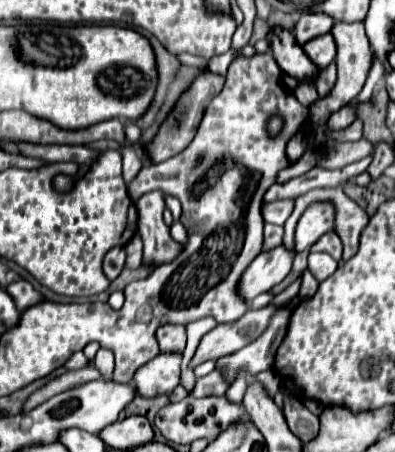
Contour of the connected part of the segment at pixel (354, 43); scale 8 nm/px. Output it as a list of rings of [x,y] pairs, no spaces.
[[[336,22],[334,28],[332,28],[332,36],[336,40],[336,48],[338,48],[338,56],[336,56],[336,66],[338,66],[338,80],[336,80],[336,86],[334,90],[330,92],[328,98],[322,98],[322,100],[316,100],[312,106],[310,106],[310,124],[312,126],[318,126],[318,124],[324,124],[328,120],[328,116],[336,110],[340,110],[342,106],[346,106],[352,98],[356,98],[368,78],[368,72],[372,68],[372,62],[374,62],[374,52],[370,48],[370,42],[364,34],[364,24],[362,22],[352,22],[352,24],[346,24],[346,22]]]

